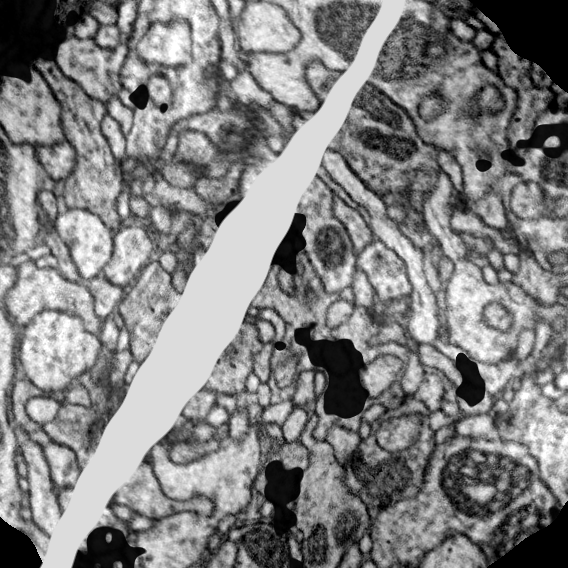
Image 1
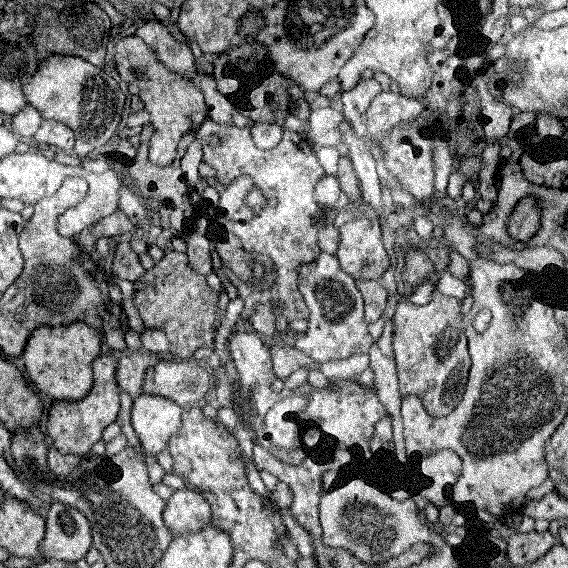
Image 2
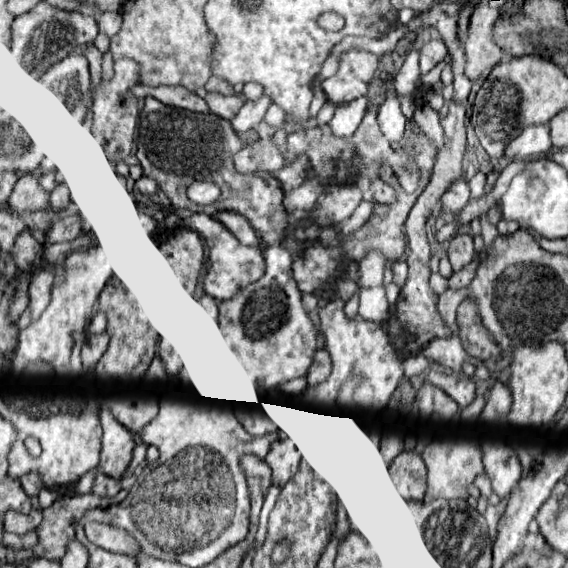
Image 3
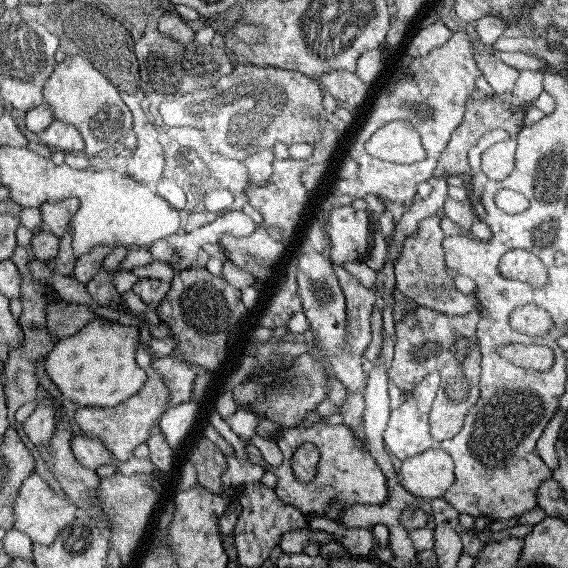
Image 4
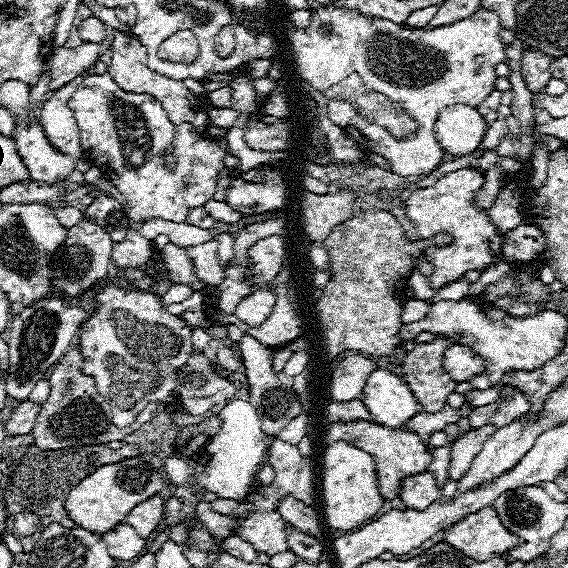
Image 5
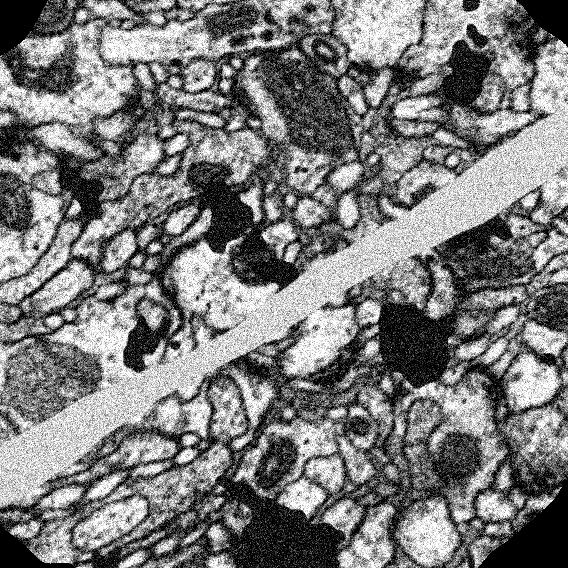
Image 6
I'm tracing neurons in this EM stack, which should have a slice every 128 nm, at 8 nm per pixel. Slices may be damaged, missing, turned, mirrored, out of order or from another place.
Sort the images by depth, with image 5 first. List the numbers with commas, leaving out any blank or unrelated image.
5, 4, 1, 2, 3, 6

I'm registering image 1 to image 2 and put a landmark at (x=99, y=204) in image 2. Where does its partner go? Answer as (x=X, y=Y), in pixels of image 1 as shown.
(x=216, y=477)

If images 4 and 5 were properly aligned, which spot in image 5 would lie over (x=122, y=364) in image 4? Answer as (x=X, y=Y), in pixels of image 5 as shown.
(x=336, y=465)

